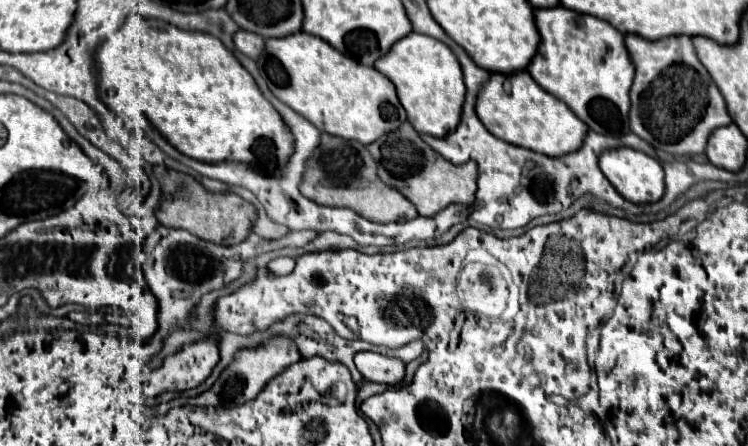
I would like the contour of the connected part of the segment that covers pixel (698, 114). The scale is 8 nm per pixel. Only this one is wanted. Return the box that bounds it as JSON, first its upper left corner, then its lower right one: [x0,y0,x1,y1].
[624,34,732,156]

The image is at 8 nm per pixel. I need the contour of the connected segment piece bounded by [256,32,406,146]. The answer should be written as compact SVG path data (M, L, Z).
M296 32L286 38L268 38L256 64L270 92L318 126L320 132L350 138L366 146L406 122L406 112L398 102L394 84L384 74L344 58L324 40L320 54L318 36Z

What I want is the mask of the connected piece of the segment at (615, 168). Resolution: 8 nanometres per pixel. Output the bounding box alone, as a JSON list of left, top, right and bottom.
[598,148,664,204]

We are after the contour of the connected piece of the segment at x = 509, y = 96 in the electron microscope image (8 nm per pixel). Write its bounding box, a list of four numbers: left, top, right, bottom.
[476,70,588,156]

